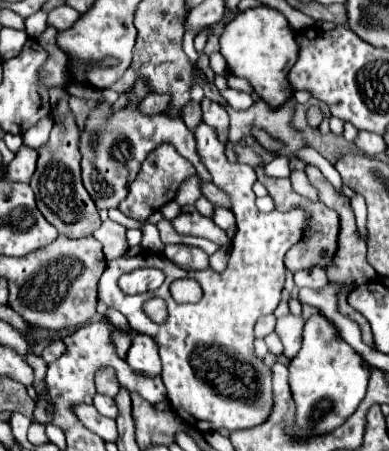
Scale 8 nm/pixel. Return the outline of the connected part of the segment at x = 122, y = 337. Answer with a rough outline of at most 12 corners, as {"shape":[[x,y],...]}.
{"shape":[[108,321],[114,349],[118,357],[124,357],[130,347],[130,335],[112,329]]}

